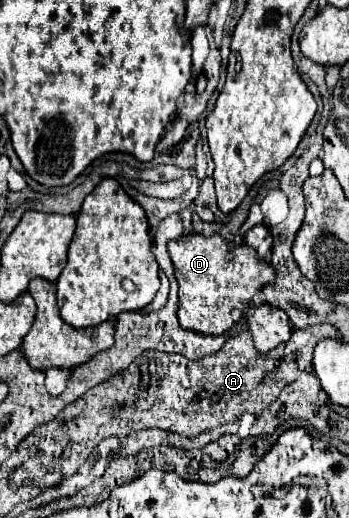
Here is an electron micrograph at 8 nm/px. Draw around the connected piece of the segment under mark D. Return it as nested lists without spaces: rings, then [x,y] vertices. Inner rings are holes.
[[[181,235],[167,243],[175,277],[179,283],[179,325],[203,335],[225,335],[233,329],[243,313],[243,307],[275,279],[275,269],[259,259],[247,245],[231,245],[221,235]]]

